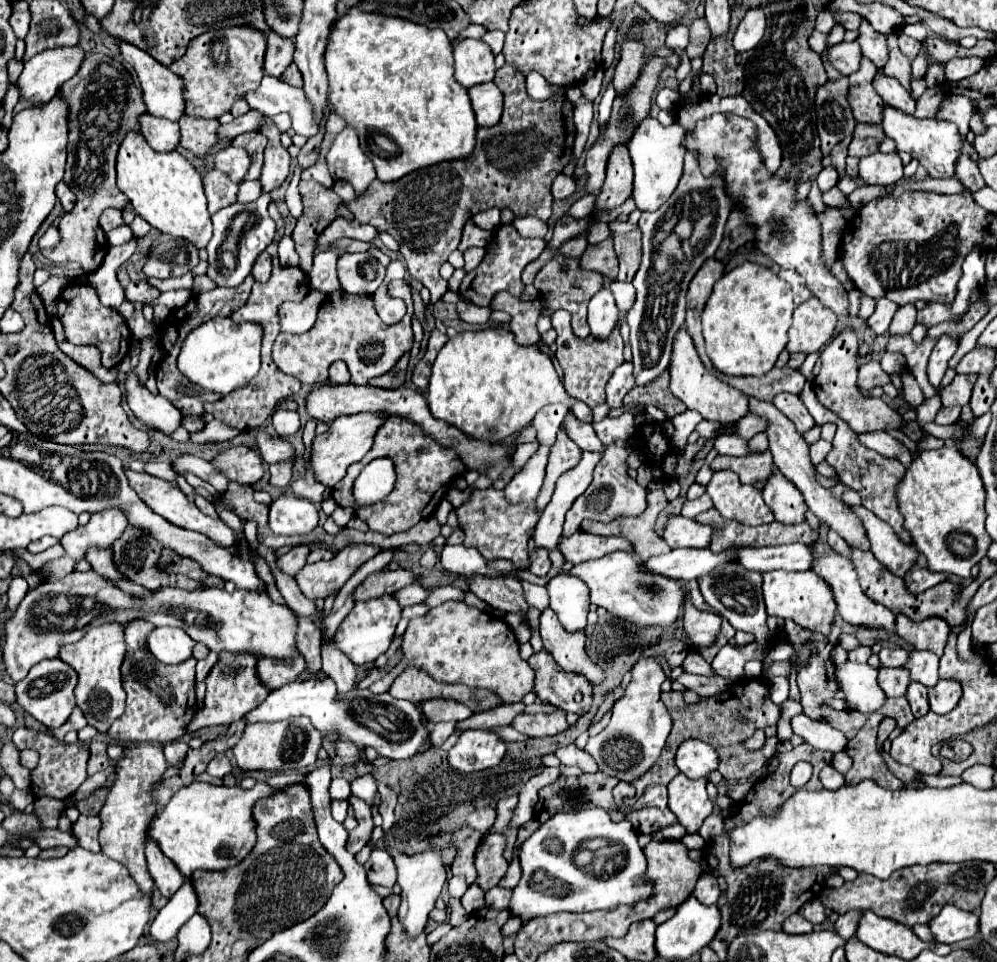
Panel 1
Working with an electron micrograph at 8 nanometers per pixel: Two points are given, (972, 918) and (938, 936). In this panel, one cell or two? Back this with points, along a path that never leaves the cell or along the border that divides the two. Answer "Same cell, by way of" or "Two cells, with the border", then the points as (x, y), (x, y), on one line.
Same cell, by way of (957, 923)

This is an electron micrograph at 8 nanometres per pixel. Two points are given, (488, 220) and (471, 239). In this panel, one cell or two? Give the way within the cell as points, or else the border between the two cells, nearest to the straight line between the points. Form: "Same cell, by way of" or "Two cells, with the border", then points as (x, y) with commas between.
Two cells, with the border (471, 219), (471, 222), (473, 222), (475, 226), (478, 226), (483, 230), (495, 230)

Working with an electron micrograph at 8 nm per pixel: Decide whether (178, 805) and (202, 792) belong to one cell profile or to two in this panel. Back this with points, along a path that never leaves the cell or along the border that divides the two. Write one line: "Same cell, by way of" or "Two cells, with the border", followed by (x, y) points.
Same cell, by way of (190, 795)

